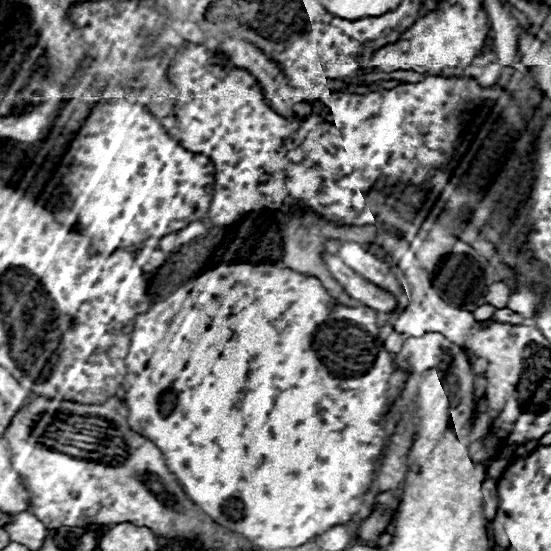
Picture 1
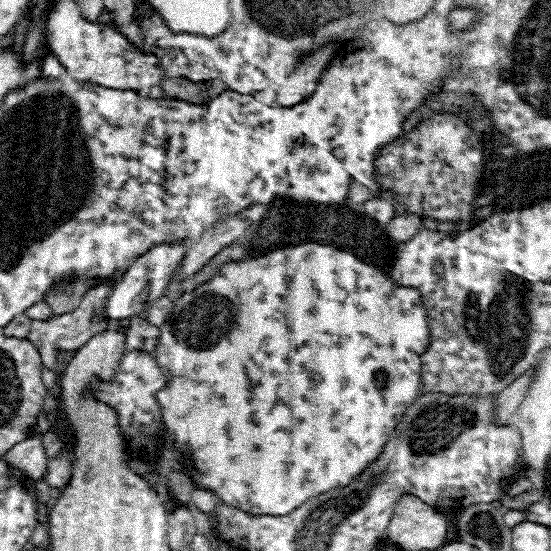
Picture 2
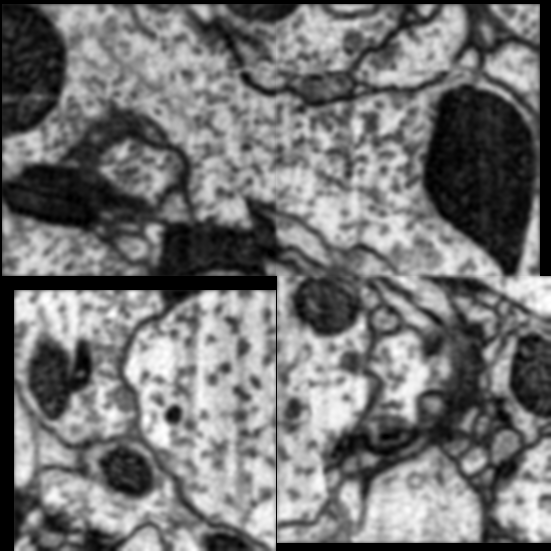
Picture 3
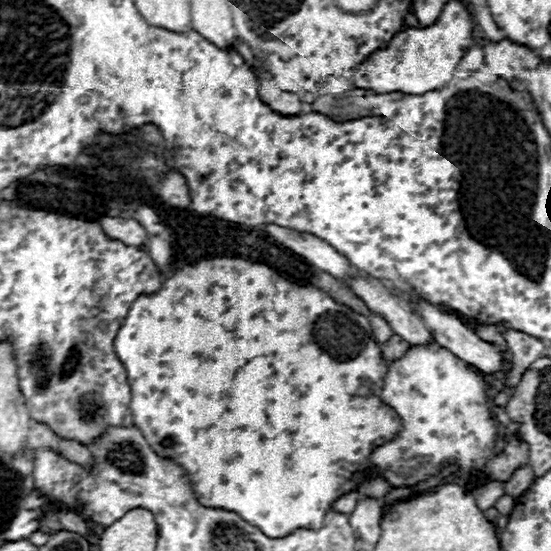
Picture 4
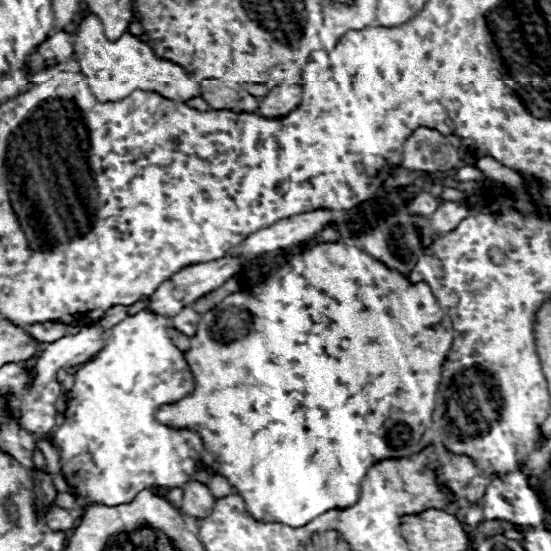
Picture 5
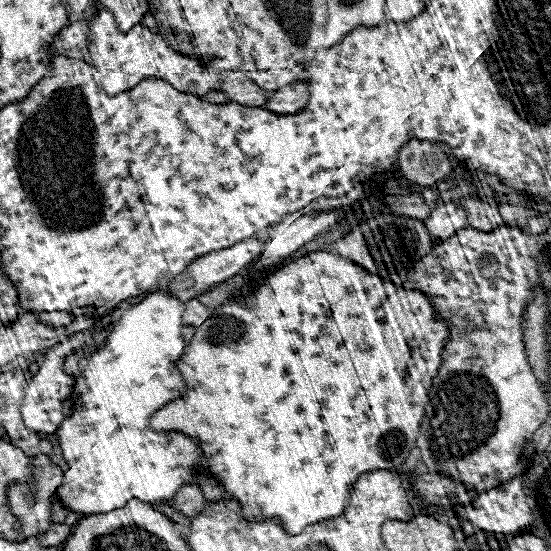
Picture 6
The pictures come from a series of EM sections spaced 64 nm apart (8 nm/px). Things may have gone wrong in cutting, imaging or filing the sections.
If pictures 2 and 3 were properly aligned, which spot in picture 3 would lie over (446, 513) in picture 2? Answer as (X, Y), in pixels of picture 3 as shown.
(109, 549)

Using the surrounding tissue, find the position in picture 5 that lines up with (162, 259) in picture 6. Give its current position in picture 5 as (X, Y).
(153, 267)

